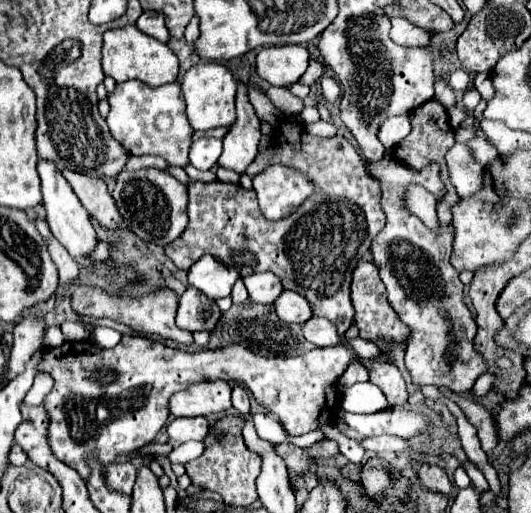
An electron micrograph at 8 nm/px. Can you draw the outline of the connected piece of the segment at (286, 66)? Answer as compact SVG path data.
M302 44L262 48L256 56L256 72L272 86L288 88L300 80L308 68L308 48Z

